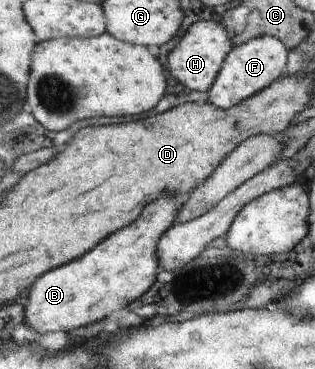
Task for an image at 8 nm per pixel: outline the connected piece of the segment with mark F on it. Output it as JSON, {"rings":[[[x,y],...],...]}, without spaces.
{"rings":[[[257,36],[245,43],[233,46],[225,57],[223,65],[209,88],[208,99],[221,109],[229,109],[245,98],[259,93],[270,83],[285,75],[289,50],[279,39],[273,36]]]}

